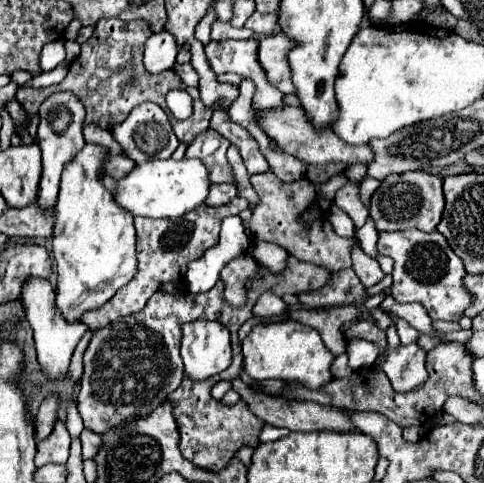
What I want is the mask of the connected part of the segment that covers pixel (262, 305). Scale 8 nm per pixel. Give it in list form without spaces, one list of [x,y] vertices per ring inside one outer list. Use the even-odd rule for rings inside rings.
[[[264,293],[258,303],[254,305],[254,315],[260,315],[260,317],[266,317],[266,315],[280,315],[284,311],[284,301],[274,295],[274,293]]]

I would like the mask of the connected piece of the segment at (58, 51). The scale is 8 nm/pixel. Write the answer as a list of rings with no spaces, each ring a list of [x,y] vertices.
[[[54,41],[47,43],[40,54],[40,67],[43,72],[54,69],[58,64],[65,60],[66,52],[64,41]]]

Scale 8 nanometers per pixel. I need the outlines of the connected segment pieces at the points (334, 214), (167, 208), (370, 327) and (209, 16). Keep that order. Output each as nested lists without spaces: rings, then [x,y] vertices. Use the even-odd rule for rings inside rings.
[[[336,205],[330,207],[330,223],[332,223],[334,231],[340,237],[354,237],[354,223],[352,223],[352,219]]]
[[[150,159],[136,165],[128,177],[118,181],[116,201],[132,215],[142,217],[182,217],[184,213],[202,205],[210,193],[212,181],[206,165],[200,159]]]
[[[358,321],[358,323],[354,323],[352,327],[346,329],[346,335],[374,341],[380,347],[382,353],[386,351],[386,333],[382,329],[378,329],[376,323],[372,323],[372,321]]]
[[[214,1],[212,5],[208,7],[208,13],[202,17],[202,21],[196,25],[196,39],[200,39],[202,43],[208,43],[210,41],[210,29],[212,29],[212,21],[216,21],[216,11],[214,11]]]

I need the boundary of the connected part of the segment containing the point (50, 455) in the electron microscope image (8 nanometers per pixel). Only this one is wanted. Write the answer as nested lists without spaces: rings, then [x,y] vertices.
[[[58,421],[50,437],[38,441],[36,467],[44,467],[46,463],[66,463],[68,455],[70,455],[70,433],[66,425]]]

